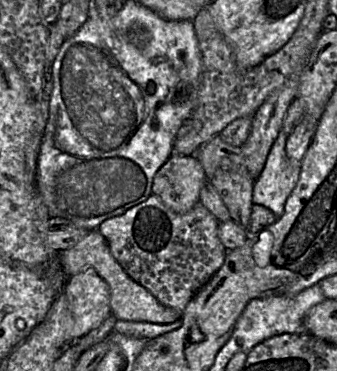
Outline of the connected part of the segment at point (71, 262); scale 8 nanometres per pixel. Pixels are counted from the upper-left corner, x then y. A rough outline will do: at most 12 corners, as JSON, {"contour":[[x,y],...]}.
{"contour":[[98,229],[57,256],[69,277],[89,268],[109,286],[118,320],[167,324],[161,304],[111,254]]}

